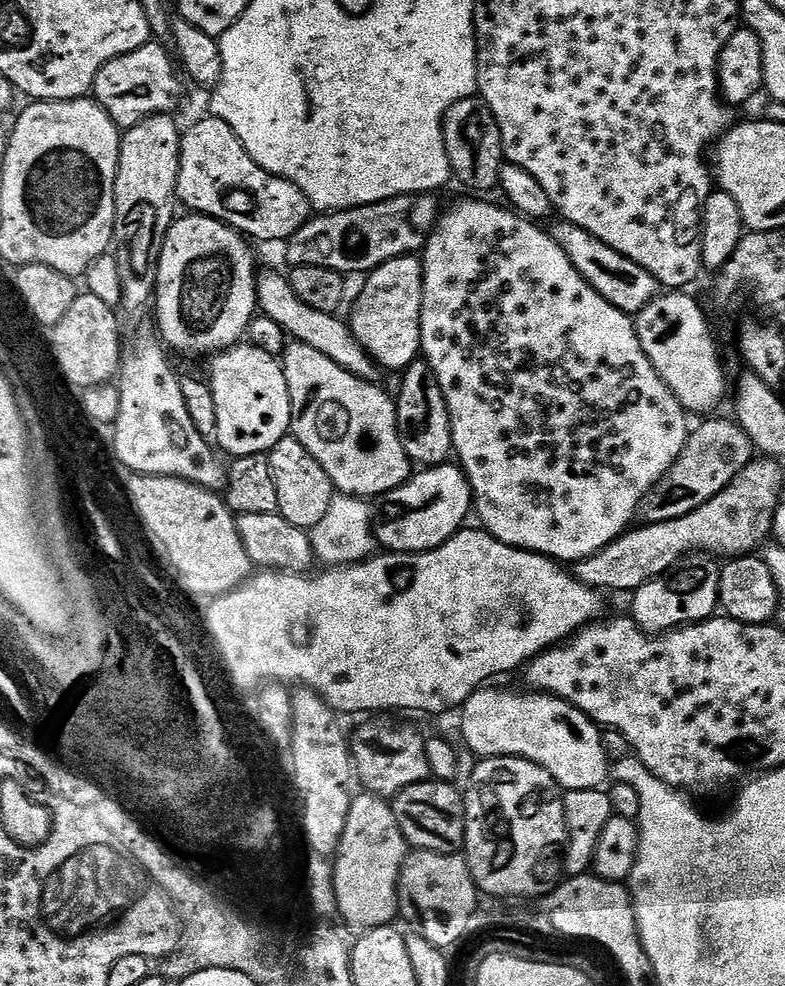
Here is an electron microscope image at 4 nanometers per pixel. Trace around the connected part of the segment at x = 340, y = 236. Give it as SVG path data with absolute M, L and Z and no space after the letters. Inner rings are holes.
M395 196L361 208L347 208L345 212L320 214L309 219L308 225L312 232L312 268L328 268L341 274L367 274L388 260L404 256L404 196Z

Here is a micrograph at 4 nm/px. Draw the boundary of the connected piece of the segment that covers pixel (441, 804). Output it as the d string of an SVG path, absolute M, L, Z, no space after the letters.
M421 782L401 788L391 801L392 813L413 849L455 856L464 846L464 797L448 782Z

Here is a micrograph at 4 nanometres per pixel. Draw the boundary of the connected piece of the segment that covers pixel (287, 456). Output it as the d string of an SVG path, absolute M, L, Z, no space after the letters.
M289 434L278 441L271 452L267 453L267 458L274 478L274 490L278 494L278 515L286 518L286 522L305 530L322 522L322 518L326 518L326 510L330 510L334 489L326 470L322 470L322 466L309 454L306 446L302 446L302 442Z

